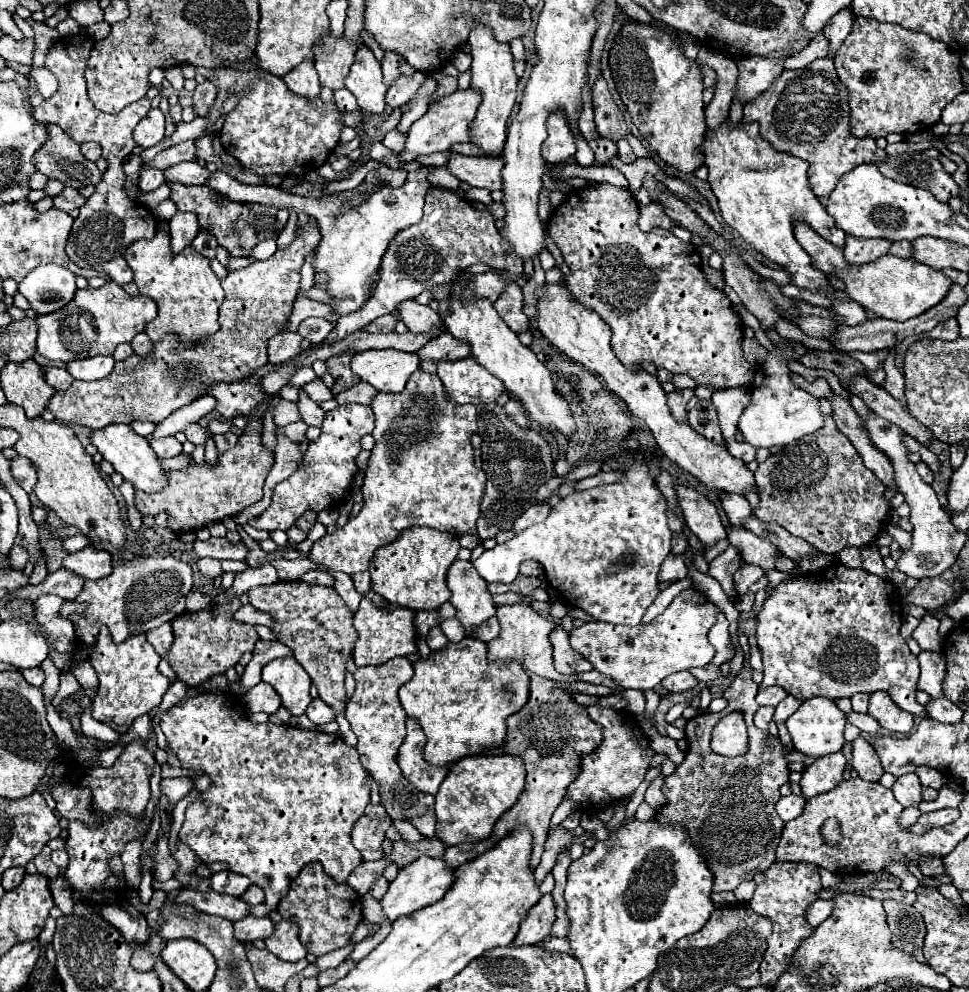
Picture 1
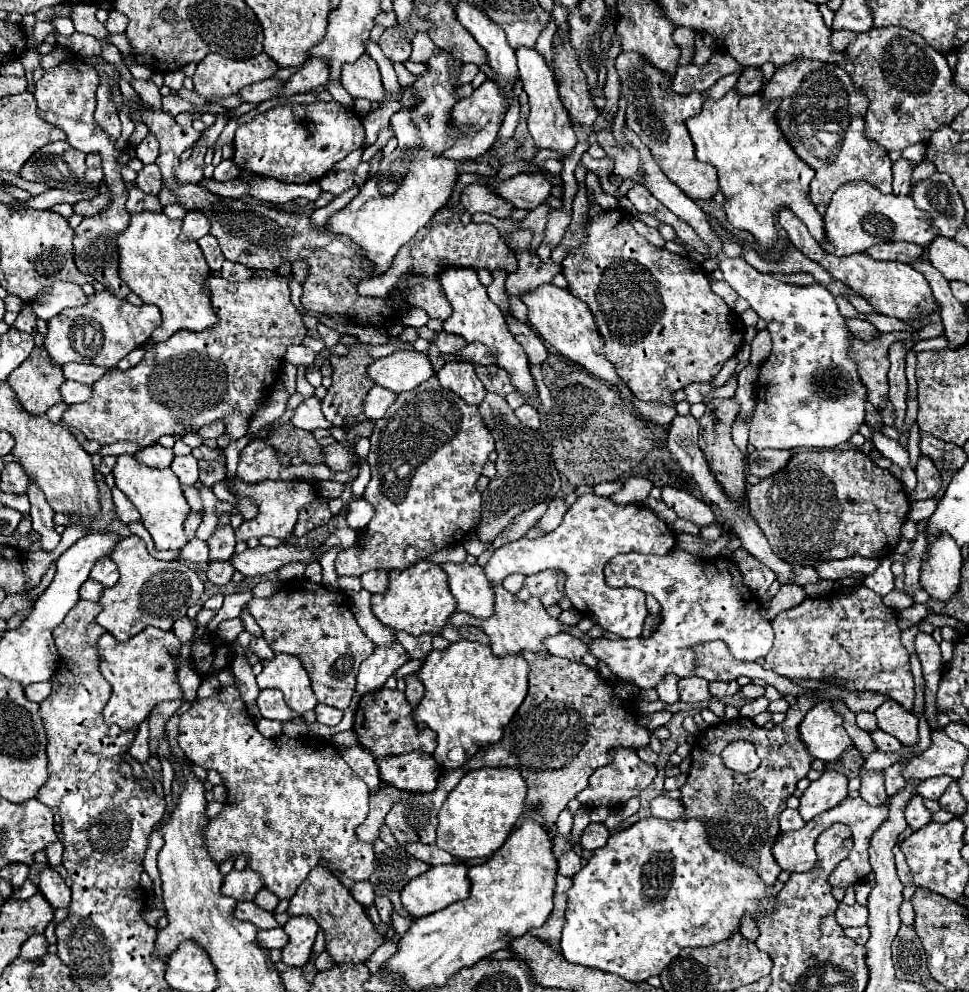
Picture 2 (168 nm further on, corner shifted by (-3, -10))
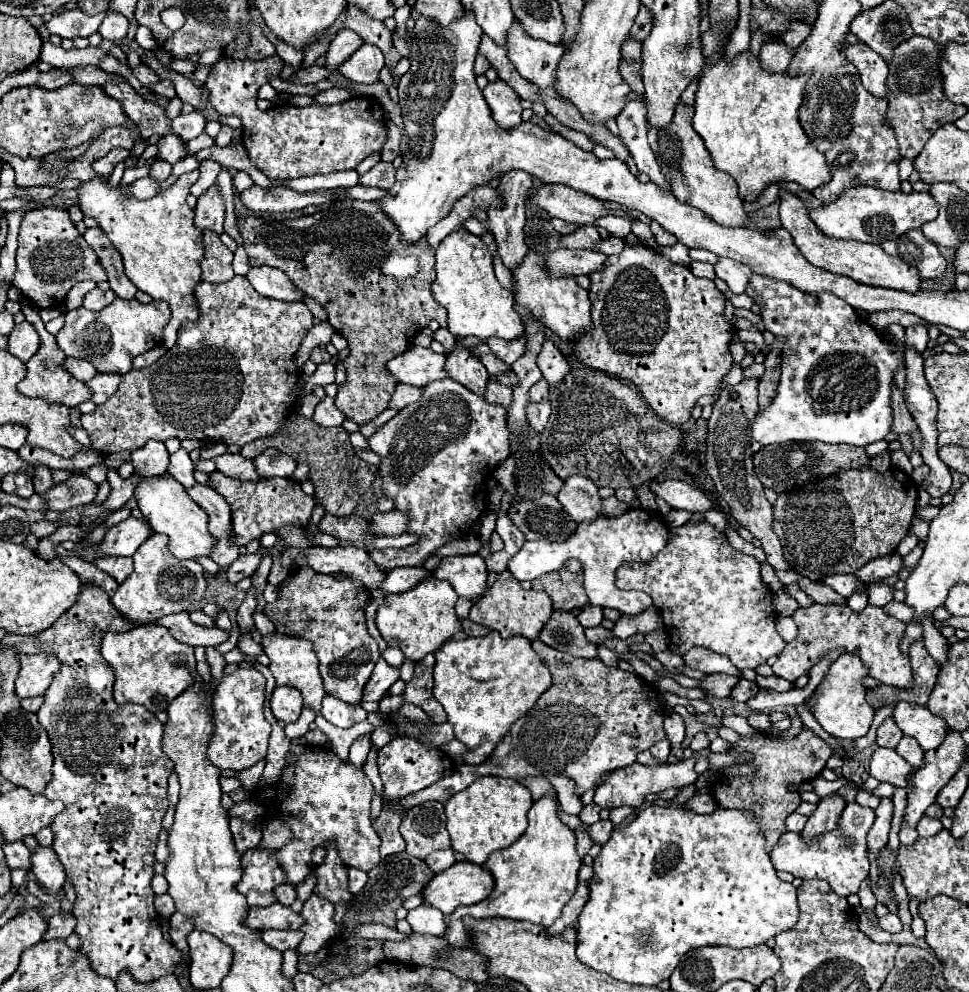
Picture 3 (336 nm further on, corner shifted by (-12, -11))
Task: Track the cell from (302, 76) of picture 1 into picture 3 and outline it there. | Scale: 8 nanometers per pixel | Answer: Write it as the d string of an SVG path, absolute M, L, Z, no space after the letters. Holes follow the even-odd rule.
M340 30L336 34L336 38L330 42L330 48L326 52L326 70L328 70L328 76L332 74L338 74L338 68L362 46L362 38L354 32L354 30Z

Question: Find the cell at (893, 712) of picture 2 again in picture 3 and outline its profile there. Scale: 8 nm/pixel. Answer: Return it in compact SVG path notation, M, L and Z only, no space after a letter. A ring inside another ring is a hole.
M898 702L892 712L894 722L906 736L918 740L924 750L938 748L946 738L946 722L934 716L926 706Z

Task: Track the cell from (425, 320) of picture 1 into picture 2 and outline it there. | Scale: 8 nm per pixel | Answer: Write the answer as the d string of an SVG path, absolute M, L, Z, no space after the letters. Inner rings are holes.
M441 331L433 343L441 349L443 355L455 355L457 351L461 351L461 347L465 347L465 341L459 335L447 335L445 331Z

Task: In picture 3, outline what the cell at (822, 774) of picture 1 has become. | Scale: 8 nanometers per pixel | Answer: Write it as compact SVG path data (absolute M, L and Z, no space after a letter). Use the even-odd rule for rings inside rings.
M832 792L828 796L820 798L816 810L812 812L812 816L806 822L806 828L802 830L802 836L806 838L806 842L812 836L818 836L818 834L822 834L826 830L834 830L836 824L838 824L838 818L842 814L842 810L846 808L846 804L848 802L838 792Z

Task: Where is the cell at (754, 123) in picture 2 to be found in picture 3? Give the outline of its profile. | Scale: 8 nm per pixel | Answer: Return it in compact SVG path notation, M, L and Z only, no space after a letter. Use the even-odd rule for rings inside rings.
M750 52L740 54L736 60L726 62L724 58L704 72L698 84L696 102L694 102L694 118L692 126L702 136L712 162L718 170L728 172L736 184L738 194L746 202L756 202L762 191L773 182L798 182L798 186L806 192L816 190L818 186L830 180L830 170L826 166L824 156L810 144L798 122L798 108L802 104L804 84L808 74L792 78L788 72L770 74L758 66L758 58Z

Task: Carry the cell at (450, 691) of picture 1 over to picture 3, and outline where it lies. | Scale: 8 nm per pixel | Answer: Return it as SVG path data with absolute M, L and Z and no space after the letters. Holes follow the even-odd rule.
M490 632L484 638L448 640L436 650L434 666L434 698L444 706L448 722L454 726L454 738L466 746L464 756L454 756L456 764L482 764L492 750L506 736L510 726L524 716L544 690L548 690L552 678L548 668L540 662L538 654L530 648L526 638L502 638L498 632Z

